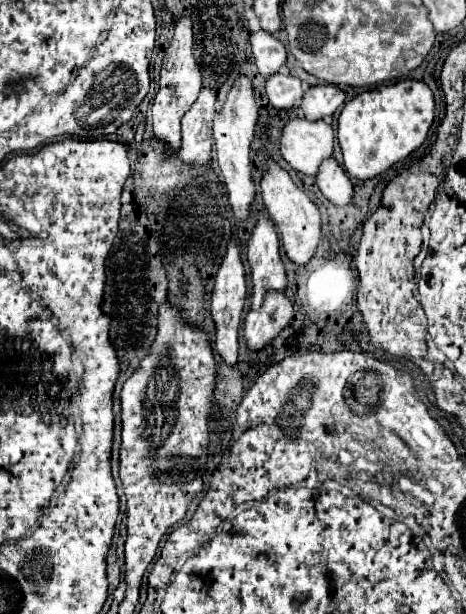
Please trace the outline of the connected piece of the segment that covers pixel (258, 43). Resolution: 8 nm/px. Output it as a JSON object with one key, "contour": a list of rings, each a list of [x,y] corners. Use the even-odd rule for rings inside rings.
{"contour":[[[257,31],[251,35],[251,51],[255,57],[255,65],[259,73],[267,79],[275,75],[287,63],[287,51],[279,39],[265,31]]]}

